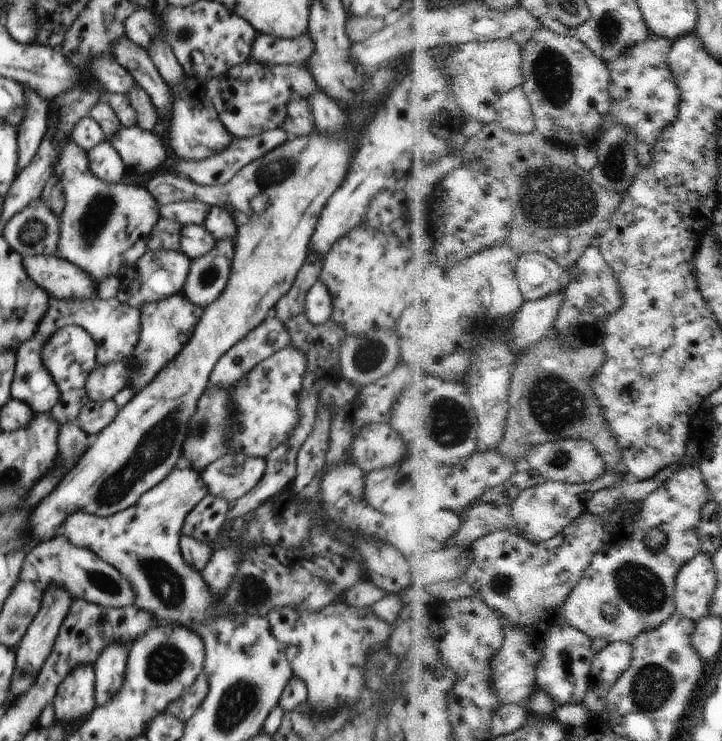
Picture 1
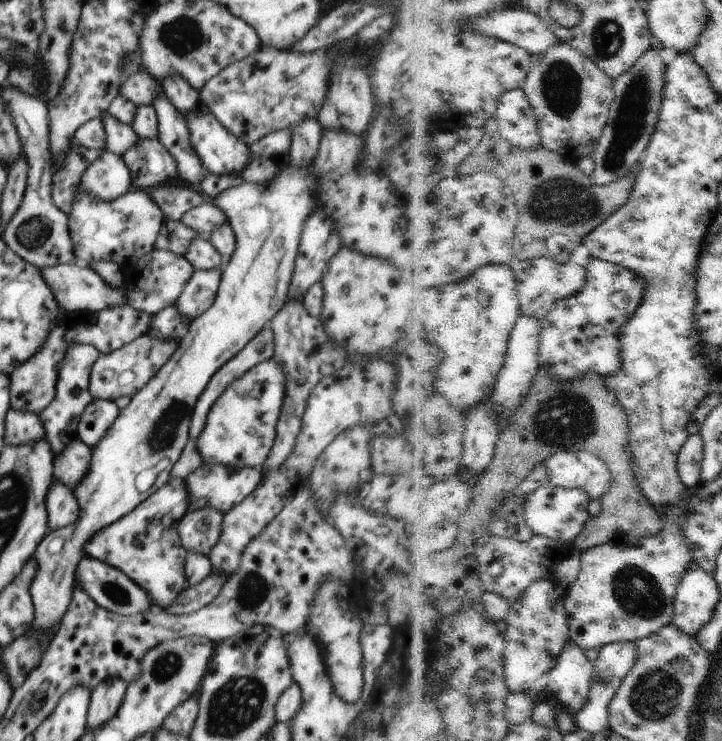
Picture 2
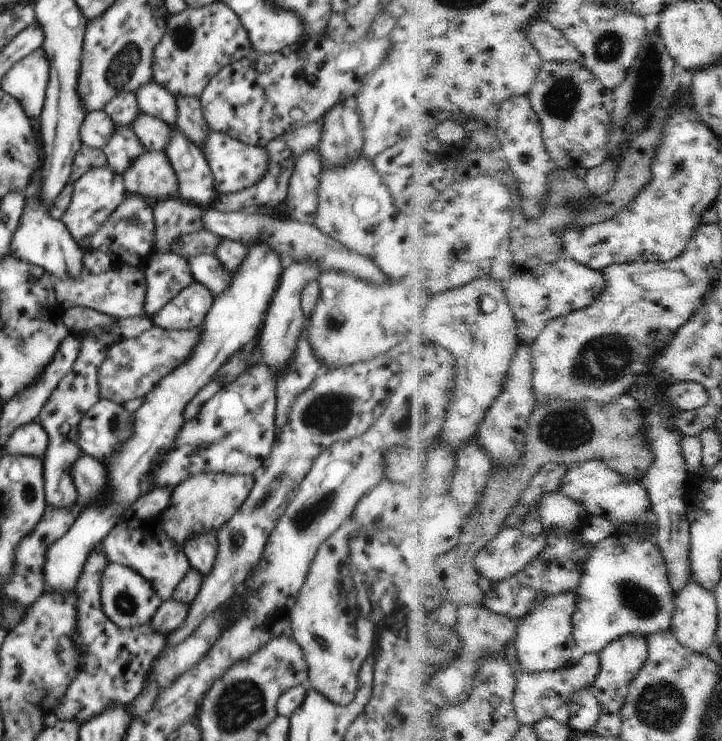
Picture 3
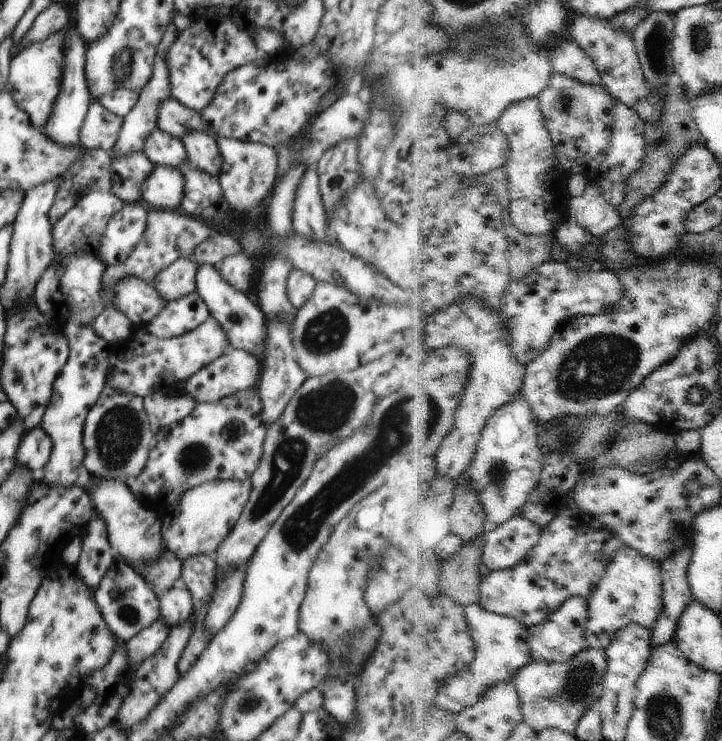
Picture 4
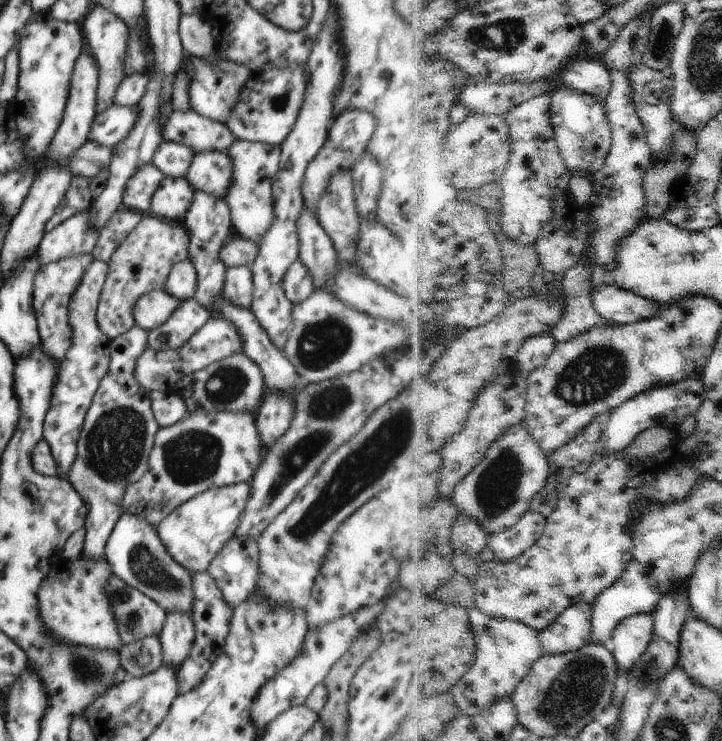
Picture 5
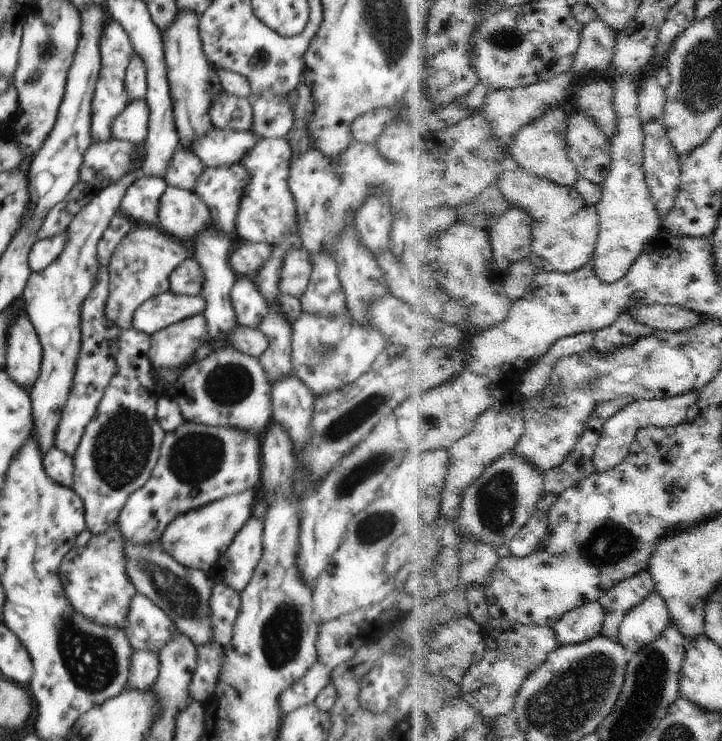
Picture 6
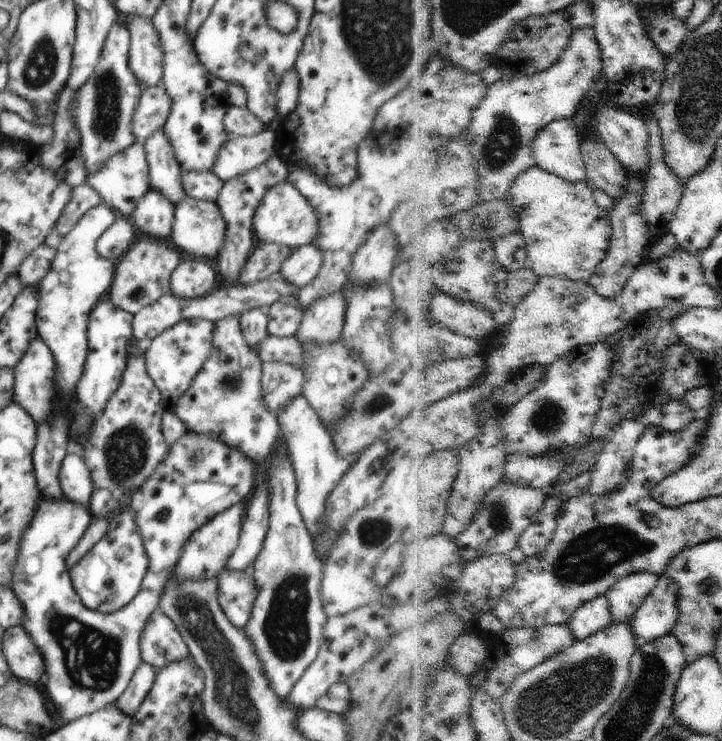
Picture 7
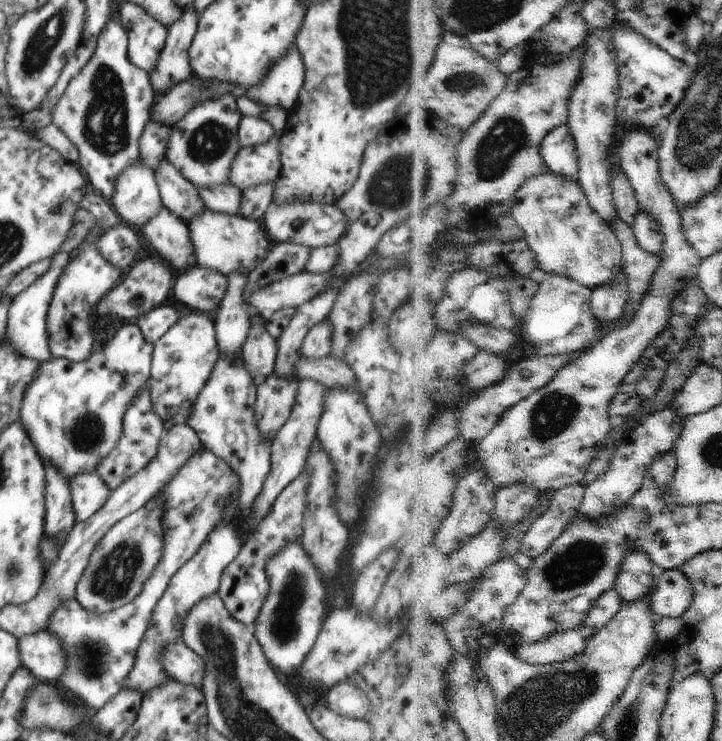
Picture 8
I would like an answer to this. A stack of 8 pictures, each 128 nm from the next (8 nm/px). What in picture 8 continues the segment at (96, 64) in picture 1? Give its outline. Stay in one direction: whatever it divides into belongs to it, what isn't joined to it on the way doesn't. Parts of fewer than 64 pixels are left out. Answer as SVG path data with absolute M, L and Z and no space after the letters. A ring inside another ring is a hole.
M274 135L262 146L242 148L230 168L230 184L237 186L241 191L276 182L282 172L280 160L281 138Z

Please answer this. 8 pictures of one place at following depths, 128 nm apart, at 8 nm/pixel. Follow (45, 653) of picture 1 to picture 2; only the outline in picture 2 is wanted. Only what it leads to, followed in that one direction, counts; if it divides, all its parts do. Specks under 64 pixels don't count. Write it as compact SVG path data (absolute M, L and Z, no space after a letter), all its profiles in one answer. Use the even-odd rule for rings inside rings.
M290 162L281 168L280 174L276 174L274 182L254 183L242 181L233 188L218 193L210 199L200 189L195 189L180 181L174 184L157 185L148 192L154 203L162 210L164 216L179 221L181 217L192 208L203 203L214 204L223 214L226 214L228 222L234 228L236 234L236 252L232 254L232 262L226 264L224 276L218 288L218 296L210 310L202 313L200 317L192 320L188 334L178 342L177 349L170 359L156 372L156 375L142 388L126 408L119 410L116 421L108 428L104 437L92 448L88 474L84 480L74 488L74 496L80 504L79 520L72 524L72 538L70 528L58 530L58 534L52 534L48 538L62 538L62 548L52 552L46 552L46 544L42 542L36 550L36 558L40 562L40 570L35 575L35 580L30 588L33 599L35 614L31 628L36 635L50 635L58 629L62 623L68 608L73 600L73 591L76 588L75 571L78 562L86 555L83 545L97 532L120 518L128 515L137 508L146 498L157 492L166 482L169 482L171 473L176 462L180 459L183 449L189 440L189 428L195 405L199 397L210 383L212 374L228 362L236 352L240 352L248 340L252 340L264 326L270 322L270 318L286 304L288 300L288 288L294 272L294 262L300 248L300 234L304 228L304 222L314 212L318 204L316 194L316 178L308 168L292 165Z

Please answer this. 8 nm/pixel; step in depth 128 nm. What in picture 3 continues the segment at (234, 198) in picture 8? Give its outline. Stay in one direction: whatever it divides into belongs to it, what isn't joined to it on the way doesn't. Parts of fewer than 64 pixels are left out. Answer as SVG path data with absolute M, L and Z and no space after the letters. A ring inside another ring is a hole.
M141 112L130 128L142 147L148 151L164 151L171 134L168 123Z

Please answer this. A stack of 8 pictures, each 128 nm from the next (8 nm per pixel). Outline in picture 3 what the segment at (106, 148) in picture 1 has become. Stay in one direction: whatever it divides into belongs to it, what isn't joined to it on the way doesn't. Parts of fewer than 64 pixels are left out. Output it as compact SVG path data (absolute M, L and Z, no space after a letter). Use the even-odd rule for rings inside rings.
M110 165L91 168L74 184L71 204L60 220L81 248L81 242L102 227L107 217L118 208L127 196L123 176L116 173Z

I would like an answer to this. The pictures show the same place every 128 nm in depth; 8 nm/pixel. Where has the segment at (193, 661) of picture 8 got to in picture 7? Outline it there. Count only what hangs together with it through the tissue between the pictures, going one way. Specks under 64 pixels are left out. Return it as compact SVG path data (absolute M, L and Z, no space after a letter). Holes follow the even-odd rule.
M160 611L153 612L140 636L140 650L144 663L150 664L158 674L170 662L190 656L186 642L172 620Z

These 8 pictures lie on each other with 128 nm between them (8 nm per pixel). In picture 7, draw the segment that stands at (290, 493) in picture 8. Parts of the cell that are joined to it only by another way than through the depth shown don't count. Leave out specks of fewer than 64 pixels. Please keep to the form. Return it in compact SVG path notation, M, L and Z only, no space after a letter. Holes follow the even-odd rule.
M224 570L218 579L217 599L220 608L236 628L243 628L250 620L250 612L256 600L254 576L244 570Z

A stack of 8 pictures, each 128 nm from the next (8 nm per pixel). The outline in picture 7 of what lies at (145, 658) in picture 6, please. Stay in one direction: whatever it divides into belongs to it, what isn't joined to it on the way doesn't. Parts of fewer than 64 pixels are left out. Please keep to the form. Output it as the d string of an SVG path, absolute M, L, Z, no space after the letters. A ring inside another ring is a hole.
M142 662L140 668L137 668L136 672L134 672L130 684L122 692L122 696L114 702L114 708L122 710L126 716L133 717L138 712L138 708L140 708L148 692L150 692L156 675L150 664Z

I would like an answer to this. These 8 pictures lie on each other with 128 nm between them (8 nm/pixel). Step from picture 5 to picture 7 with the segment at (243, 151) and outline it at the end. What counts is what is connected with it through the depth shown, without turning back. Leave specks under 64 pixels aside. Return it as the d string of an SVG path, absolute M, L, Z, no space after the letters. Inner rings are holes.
M288 181L280 182L274 188L266 190L264 198L260 200L254 213L253 230L256 242L276 243L296 249L312 244L314 236L318 234L318 214L292 184Z

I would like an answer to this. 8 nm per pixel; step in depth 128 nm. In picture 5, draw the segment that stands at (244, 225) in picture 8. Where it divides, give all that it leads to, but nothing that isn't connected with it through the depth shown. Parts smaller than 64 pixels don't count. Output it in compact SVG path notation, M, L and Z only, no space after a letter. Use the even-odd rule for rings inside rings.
M164 177L152 196L150 214L182 223L194 200L193 196L194 190L185 178Z

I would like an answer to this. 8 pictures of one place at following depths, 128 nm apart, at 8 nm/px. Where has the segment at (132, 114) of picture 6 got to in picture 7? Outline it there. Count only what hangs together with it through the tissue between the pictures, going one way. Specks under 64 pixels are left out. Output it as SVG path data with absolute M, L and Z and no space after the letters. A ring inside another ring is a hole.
M158 84L148 87L134 110L132 132L136 136L136 141L144 142L156 130L162 130L170 116L170 108L172 108L172 100L164 90L164 86Z

